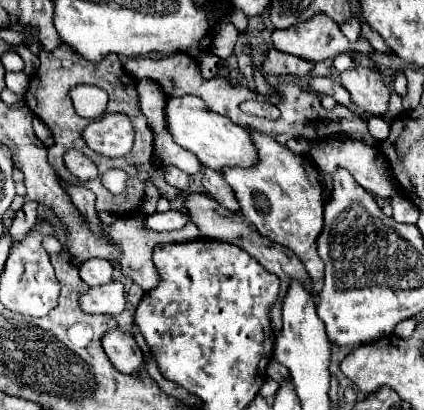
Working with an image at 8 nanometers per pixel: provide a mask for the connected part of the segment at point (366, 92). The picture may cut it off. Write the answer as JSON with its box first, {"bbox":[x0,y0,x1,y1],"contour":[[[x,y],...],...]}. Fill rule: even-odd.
{"bbox":[342,53,390,115],"contour":[[[352,53],[352,59],[356,67],[342,73],[342,85],[348,89],[352,101],[374,115],[386,113],[390,89],[384,83],[380,71],[374,67],[368,55]]]}

